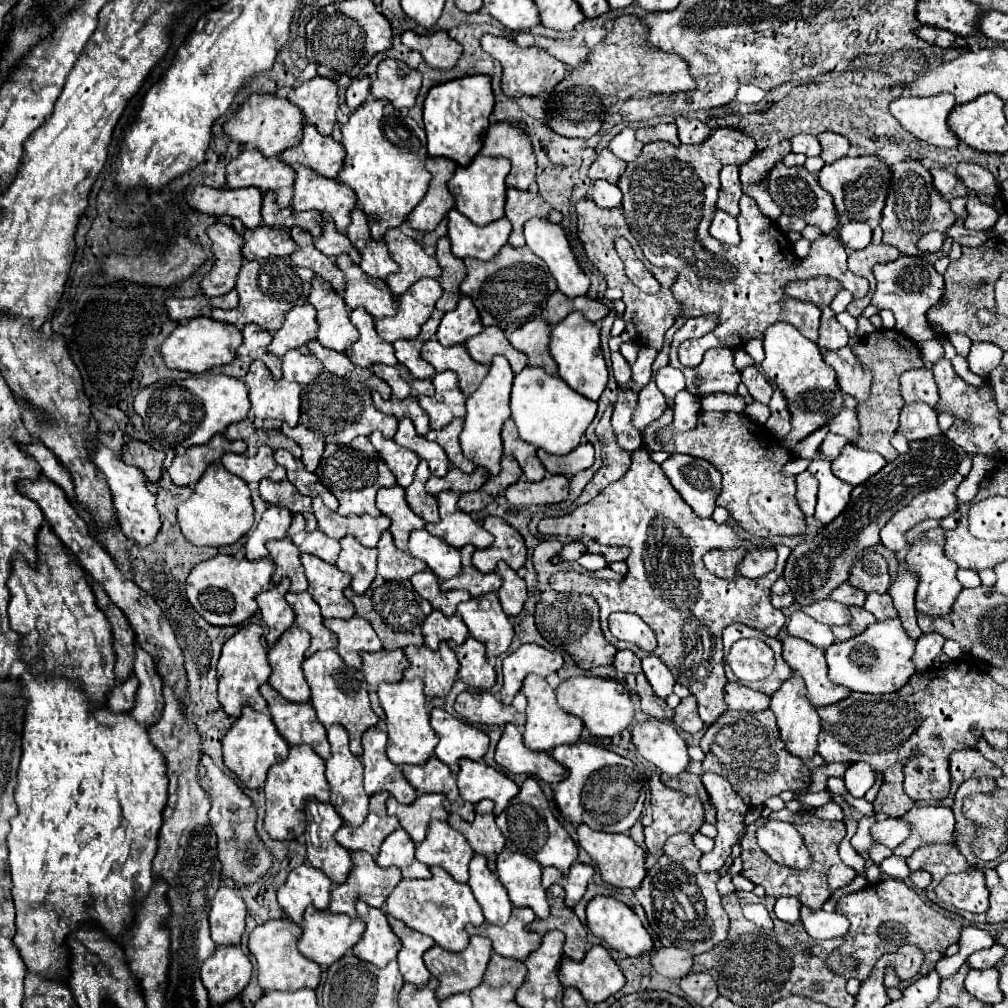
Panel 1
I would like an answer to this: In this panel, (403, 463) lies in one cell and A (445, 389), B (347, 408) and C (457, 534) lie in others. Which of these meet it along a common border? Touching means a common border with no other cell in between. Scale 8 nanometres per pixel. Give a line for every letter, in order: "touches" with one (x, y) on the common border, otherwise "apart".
A: apart
B: touches (381, 434)
C: apart

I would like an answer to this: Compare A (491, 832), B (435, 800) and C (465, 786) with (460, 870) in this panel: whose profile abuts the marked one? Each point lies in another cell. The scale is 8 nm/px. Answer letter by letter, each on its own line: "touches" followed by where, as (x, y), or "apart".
A: touches (462, 835)
B: touches (428, 830)
C: apart

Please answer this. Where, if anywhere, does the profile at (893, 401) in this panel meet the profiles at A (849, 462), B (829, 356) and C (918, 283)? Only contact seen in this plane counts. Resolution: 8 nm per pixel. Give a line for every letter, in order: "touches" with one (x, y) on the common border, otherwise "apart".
A: touches (870, 450)
B: touches (866, 369)
C: touches (906, 336)

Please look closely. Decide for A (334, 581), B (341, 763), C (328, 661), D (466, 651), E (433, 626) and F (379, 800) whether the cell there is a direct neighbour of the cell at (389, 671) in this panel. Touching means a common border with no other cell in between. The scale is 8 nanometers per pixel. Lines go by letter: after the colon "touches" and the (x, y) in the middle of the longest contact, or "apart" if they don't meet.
A: apart
B: apart
C: touches (368, 695)
D: apart
E: apart
F: apart

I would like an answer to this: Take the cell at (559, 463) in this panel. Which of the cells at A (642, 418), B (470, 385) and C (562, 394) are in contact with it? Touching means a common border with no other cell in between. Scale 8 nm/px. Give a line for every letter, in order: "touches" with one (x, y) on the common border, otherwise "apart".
A: apart
B: apart
C: touches (557, 454)

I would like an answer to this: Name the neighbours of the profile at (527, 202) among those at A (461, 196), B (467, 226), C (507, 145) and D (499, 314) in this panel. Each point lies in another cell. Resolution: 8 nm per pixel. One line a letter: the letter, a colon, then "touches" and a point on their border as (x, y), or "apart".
A: touches (505, 201)
B: touches (511, 227)
C: touches (518, 189)
D: touches (514, 246)

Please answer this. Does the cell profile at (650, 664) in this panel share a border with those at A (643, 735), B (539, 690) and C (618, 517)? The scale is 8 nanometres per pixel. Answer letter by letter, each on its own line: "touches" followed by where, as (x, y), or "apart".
A: apart
B: apart
C: touches (667, 666)

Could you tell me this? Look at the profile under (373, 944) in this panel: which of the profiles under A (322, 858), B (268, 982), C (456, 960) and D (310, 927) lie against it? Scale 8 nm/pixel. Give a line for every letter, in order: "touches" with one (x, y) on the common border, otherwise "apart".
A: apart
B: apart
C: apart
D: touches (363, 932)

